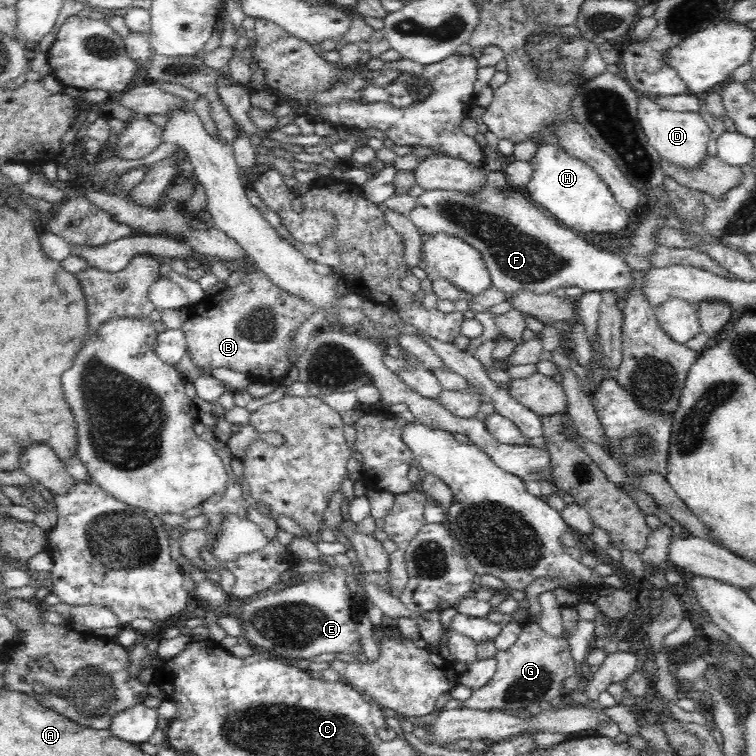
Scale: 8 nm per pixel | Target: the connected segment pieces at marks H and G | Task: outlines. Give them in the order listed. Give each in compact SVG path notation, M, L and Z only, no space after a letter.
M542 144L530 160L532 179L524 187L530 198L550 210L554 219L563 227L575 233L596 232L616 233L626 227L631 212L620 206L612 191L594 169L582 160L570 156L557 144Z
M522 621L522 631L517 642L508 650L499 652L496 658L494 676L478 690L473 690L464 706L474 710L501 710L516 713L517 709L527 708L529 715L535 711L540 702L552 702L562 694L563 680L575 674L574 660L565 633L563 638L552 638L539 625L539 622Z

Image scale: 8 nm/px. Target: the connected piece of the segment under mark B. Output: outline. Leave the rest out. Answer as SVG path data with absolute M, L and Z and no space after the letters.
M242 262L239 267L241 280L236 286L211 295L214 300L200 301L184 311L182 330L185 333L187 350L194 366L202 368L202 374L210 374L216 368L230 368L244 372L252 382L272 384L285 377L289 372L288 357L292 338L298 334L304 320L308 320L317 311L314 302L292 294L270 280L270 277L254 262Z

